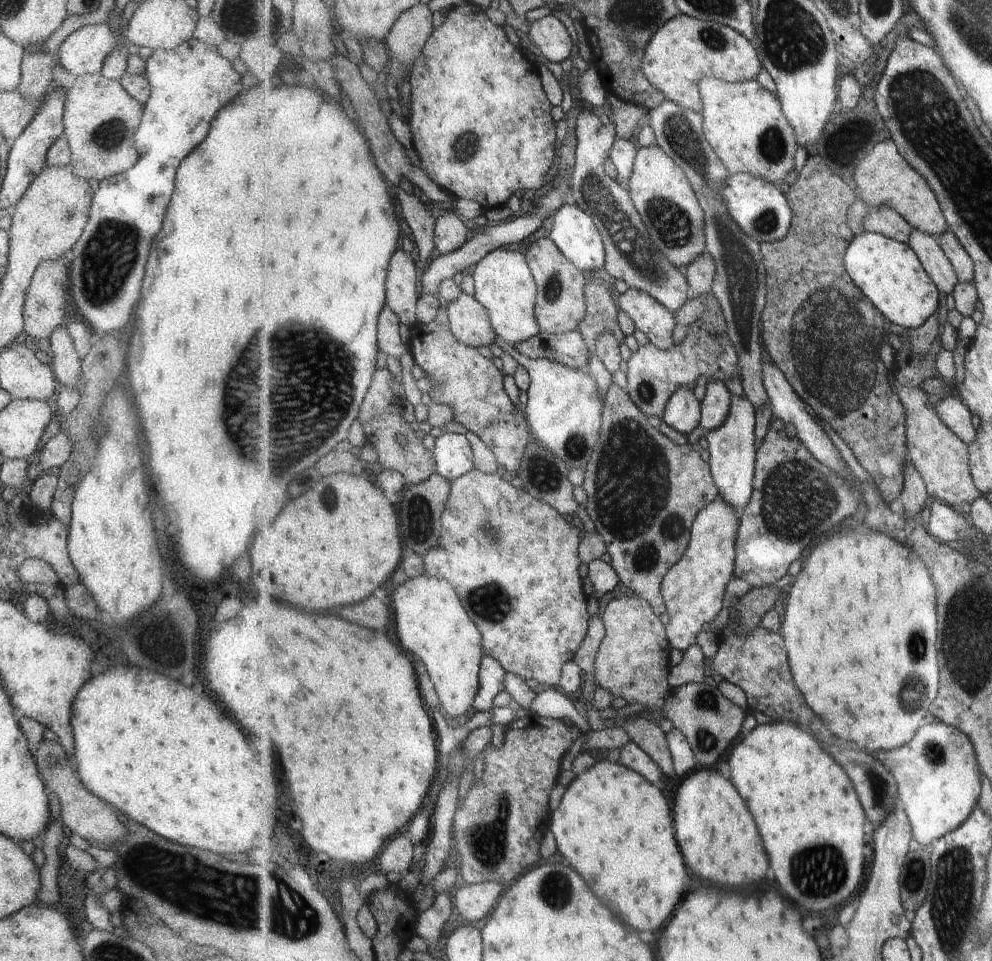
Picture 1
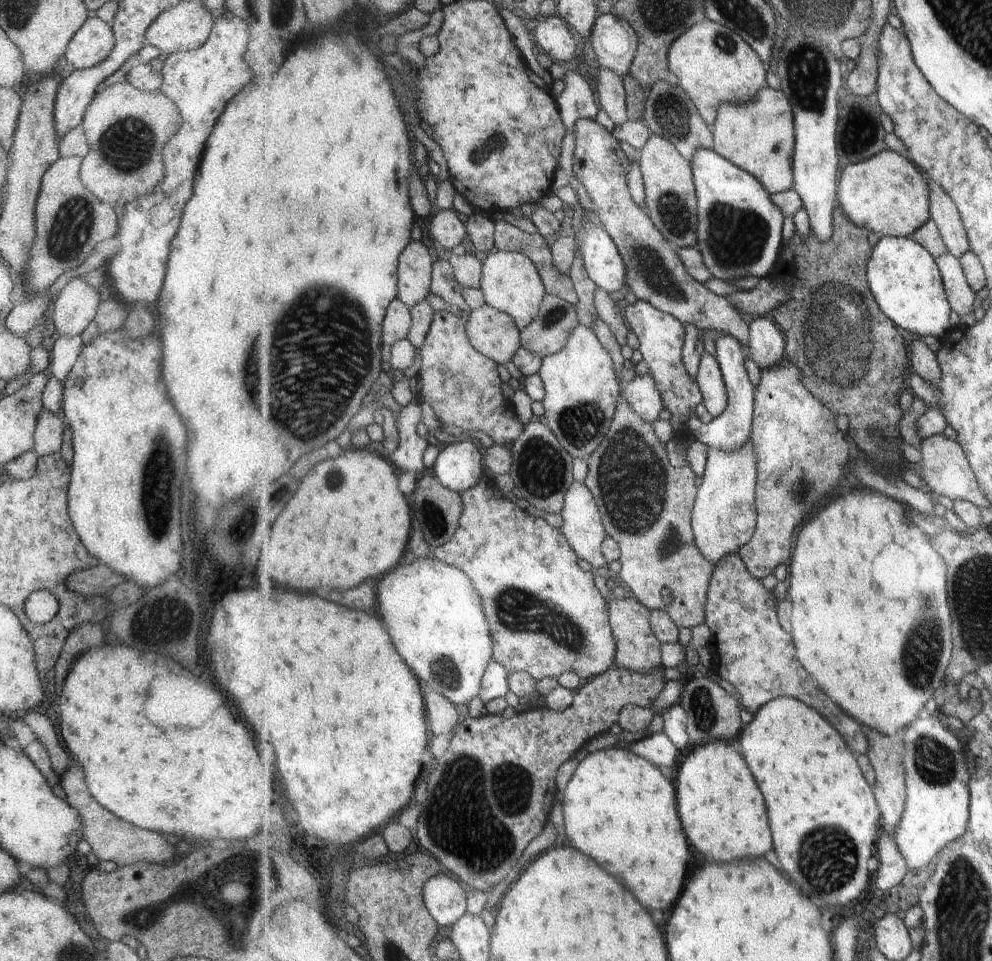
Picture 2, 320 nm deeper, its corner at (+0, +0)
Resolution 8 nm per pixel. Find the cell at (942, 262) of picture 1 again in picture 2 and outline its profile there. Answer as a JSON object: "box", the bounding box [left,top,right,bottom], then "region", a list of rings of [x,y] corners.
{"box":[936,253,975,316],"region":[[[950,253],[939,256],[936,260],[952,310],[961,316],[971,314],[975,308],[975,291],[967,280],[962,262]]]}

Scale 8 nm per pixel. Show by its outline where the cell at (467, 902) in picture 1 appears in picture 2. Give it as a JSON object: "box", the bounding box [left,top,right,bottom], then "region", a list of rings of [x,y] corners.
{"box":[424,871,468,926],"region":[[[448,871],[432,876],[424,887],[424,903],[441,926],[453,926],[467,913],[468,888]]]}

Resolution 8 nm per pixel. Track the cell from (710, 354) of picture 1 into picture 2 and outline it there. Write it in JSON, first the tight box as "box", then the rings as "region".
{"box":[621,371,666,423],"region":[[[650,371],[634,377],[629,382],[622,382],[621,386],[627,402],[643,420],[649,423],[659,420],[659,414],[666,405],[663,404],[662,393],[659,392],[657,382]]]}

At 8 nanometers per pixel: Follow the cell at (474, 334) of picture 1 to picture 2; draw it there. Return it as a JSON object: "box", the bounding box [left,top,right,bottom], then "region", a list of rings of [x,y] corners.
{"box":[466,305,522,365],"region":[[[491,305],[472,311],[466,325],[474,347],[499,365],[512,362],[522,348],[514,318]]]}

